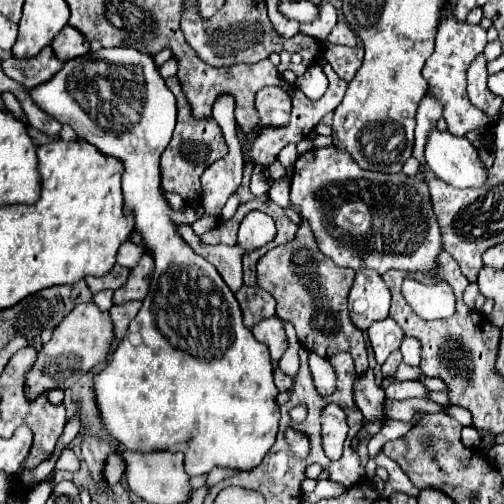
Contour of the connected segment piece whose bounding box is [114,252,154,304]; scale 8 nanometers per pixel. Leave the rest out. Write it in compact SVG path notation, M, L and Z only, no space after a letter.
M146 252L142 256L140 264L136 268L132 268L132 276L128 278L128 282L114 292L114 304L122 304L128 300L144 300L144 296L148 294L148 288L150 288L152 272L154 272L154 258L152 258L152 254Z

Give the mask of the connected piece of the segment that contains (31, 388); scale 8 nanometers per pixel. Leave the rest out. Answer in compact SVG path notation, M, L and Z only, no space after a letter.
M94 302L76 304L74 310L64 316L64 320L54 328L54 334L48 344L44 344L42 352L38 352L38 360L28 374L28 396L38 396L40 392L48 392L52 388L70 388L76 384L80 372L88 372L92 368L104 366L114 342L114 324L110 312L100 312Z

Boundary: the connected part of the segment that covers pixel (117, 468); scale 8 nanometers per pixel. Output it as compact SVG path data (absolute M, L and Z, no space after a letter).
M112 452L112 456L108 456L108 468L106 468L106 480L108 480L108 484L118 484L120 480L122 480L122 476L124 476L124 472L126 472L126 462L124 462L124 458L120 456L120 454L116 454L116 452Z

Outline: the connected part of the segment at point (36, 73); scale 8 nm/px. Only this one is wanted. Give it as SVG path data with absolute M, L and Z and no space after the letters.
M46 46L32 58L8 58L2 62L2 68L12 80L20 80L26 88L36 88L48 82L62 68L62 62L54 56L52 48Z

